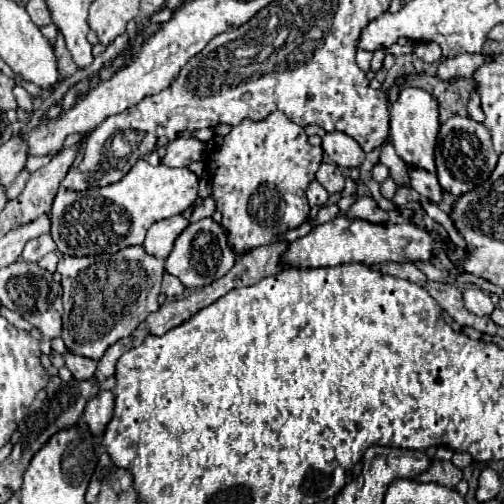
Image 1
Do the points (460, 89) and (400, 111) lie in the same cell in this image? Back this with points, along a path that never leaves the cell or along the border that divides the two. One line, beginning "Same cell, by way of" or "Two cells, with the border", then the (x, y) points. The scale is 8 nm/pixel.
Two cells, with the border (391, 104), (396, 101), (398, 93), (404, 87), (419, 87), (424, 91), (428, 91), (428, 93), (432, 93), (438, 100), (441, 124)

